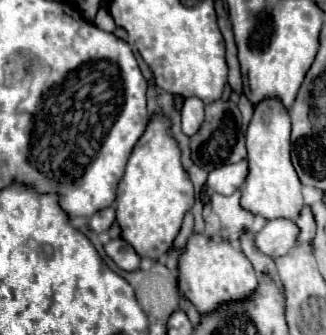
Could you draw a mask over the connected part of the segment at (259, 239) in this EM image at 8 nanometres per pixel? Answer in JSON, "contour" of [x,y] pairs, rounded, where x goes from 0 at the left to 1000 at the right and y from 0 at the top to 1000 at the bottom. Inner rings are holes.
{"contour":[[[853,651],[816,663],[816,675],[798,693],[785,693],[779,734],[804,758],[853,770],[908,734],[908,704],[914,704],[914,675],[896,657]]]}

